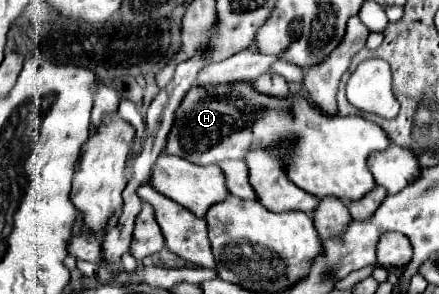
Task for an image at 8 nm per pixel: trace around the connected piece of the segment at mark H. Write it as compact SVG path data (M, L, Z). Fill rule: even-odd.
M235 84L221 96L193 86L179 106L165 152L207 166L219 164L221 160L241 160L251 148L267 148L279 140L291 140L295 144L291 164L293 182L299 188L317 198L335 196L351 202L361 200L377 188L377 182L367 168L367 158L373 152L387 150L391 144L383 128L361 116L323 116L307 100L269 98L249 84Z

